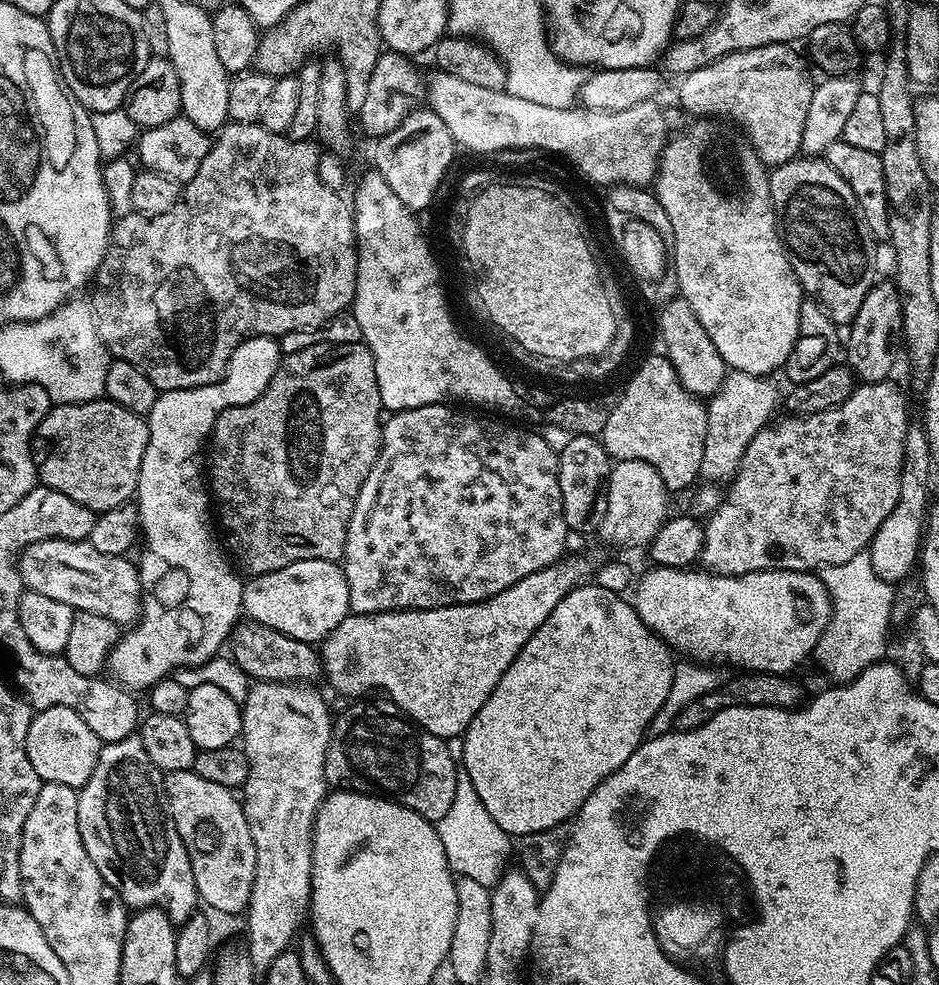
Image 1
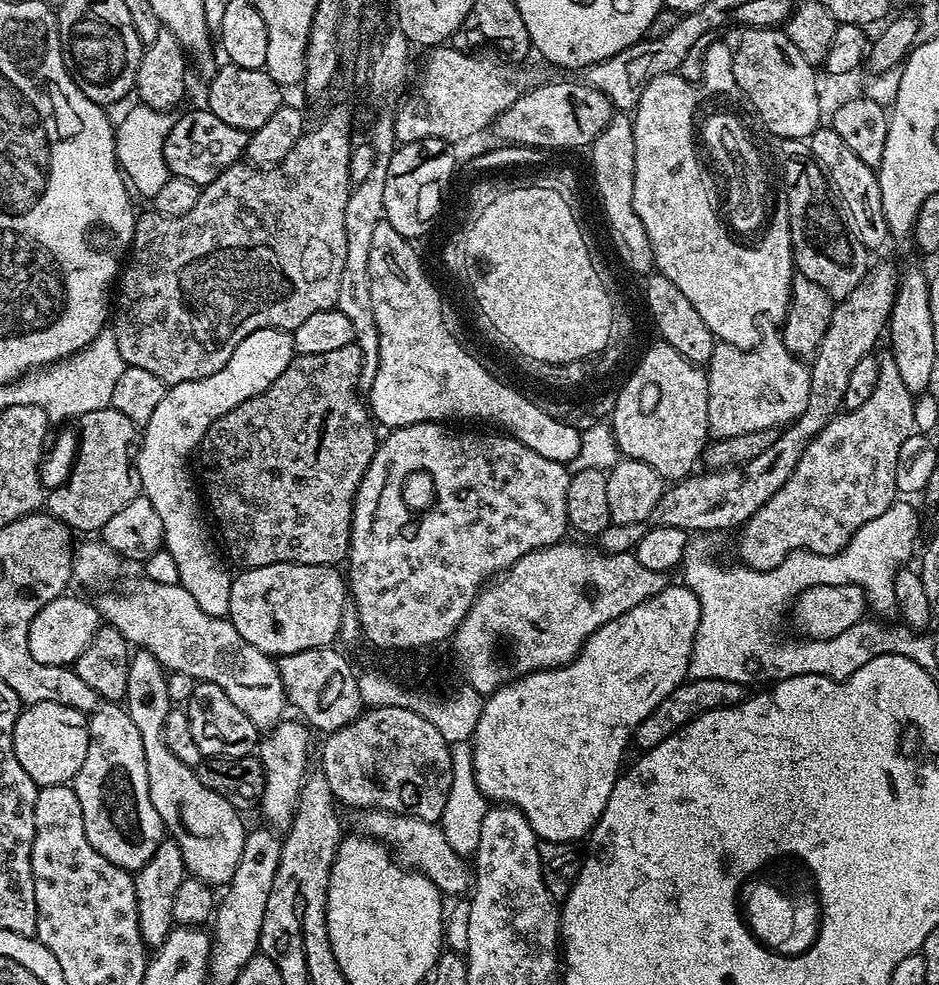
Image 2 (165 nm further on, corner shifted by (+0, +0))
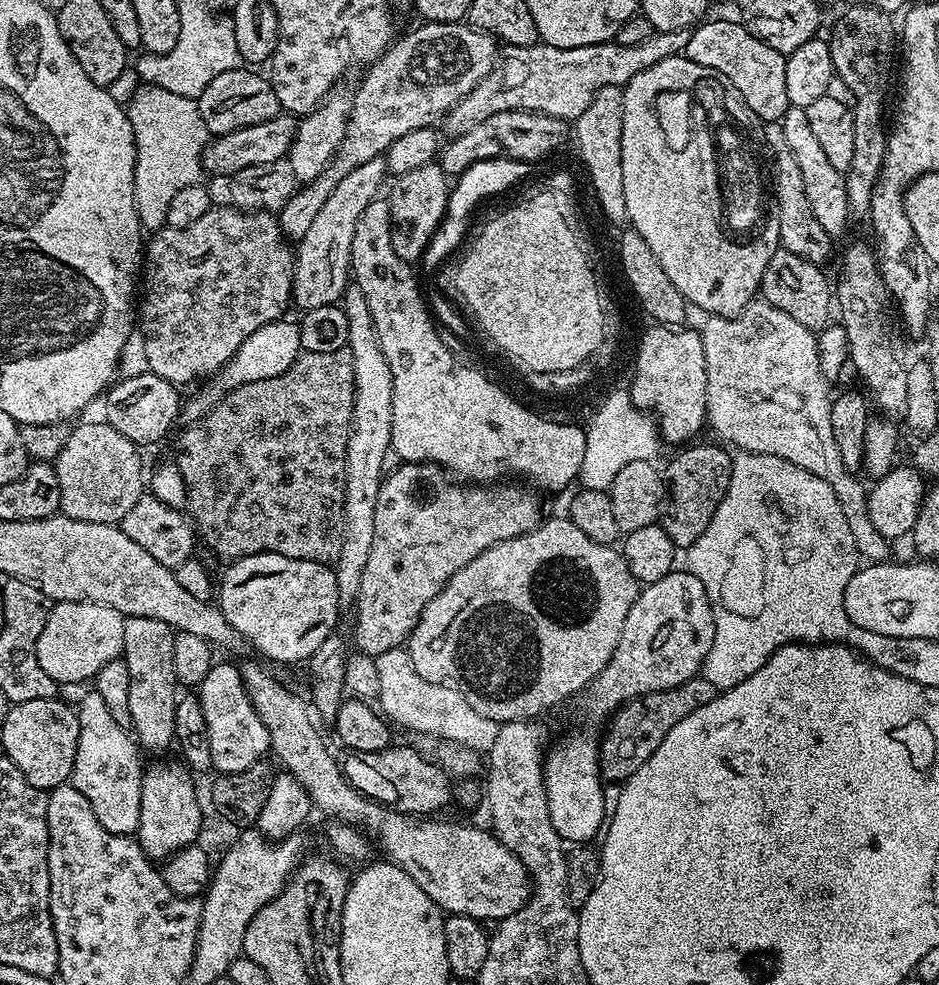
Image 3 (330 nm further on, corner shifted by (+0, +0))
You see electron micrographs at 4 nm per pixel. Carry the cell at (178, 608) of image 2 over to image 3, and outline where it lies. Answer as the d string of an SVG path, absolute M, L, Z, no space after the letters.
M263 663L260 664L243 665L244 688L258 718L262 718L266 726L271 755L276 755L288 773L298 778L317 813L325 812L341 824L359 826L375 843L377 840L381 850L388 855L385 857L408 872L440 907L441 913L469 916L481 922L499 922L522 908L532 894L526 866L522 866L518 857L491 831L436 820L440 818L421 822L363 796L349 784L338 760L336 764L335 758L324 749L324 740L312 725L309 705L305 701L304 705L286 685L279 684L263 668Z

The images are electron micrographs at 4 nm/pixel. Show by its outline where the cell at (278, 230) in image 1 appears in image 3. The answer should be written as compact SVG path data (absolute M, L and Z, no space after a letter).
M235 206L212 207L198 222L190 222L185 228L169 228L167 226L157 228L151 233L152 241L147 241L146 251L142 256L142 296L144 301L138 304L138 332L144 335L144 348L142 355L148 363L148 371L153 372L158 378L166 378L171 384L183 386L191 382L195 376L202 376L206 372L213 373L228 363L230 357L240 349L242 342L267 324L273 324L275 320L285 315L284 311L290 307L292 297L293 276L295 274L295 259L293 249L286 239L284 231L280 229L280 221L270 212L250 212L241 210Z

